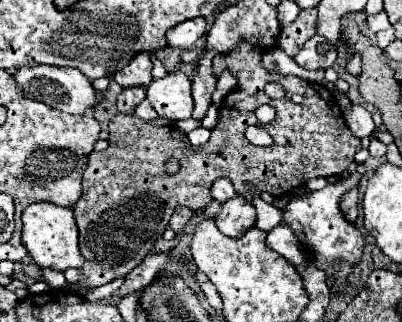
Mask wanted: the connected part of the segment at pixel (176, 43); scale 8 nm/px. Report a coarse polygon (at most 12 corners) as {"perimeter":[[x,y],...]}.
{"perimeter":[[189,19],[167,31],[169,47],[191,49],[205,35],[205,19]]}

